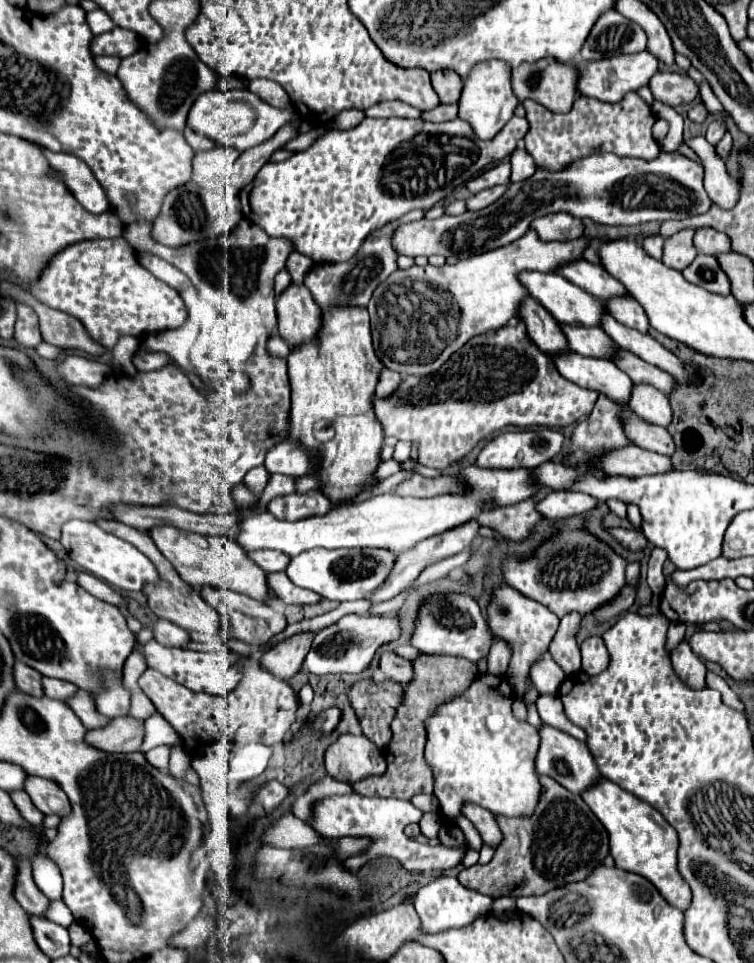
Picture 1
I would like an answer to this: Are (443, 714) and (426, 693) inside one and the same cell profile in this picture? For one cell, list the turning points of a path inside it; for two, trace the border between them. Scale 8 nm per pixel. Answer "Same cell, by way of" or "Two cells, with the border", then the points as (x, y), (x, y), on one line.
Two cells, with the border (433, 793), (435, 783), (434, 772), (425, 759), (427, 741), (425, 720), (431, 715), (431, 712), (434, 712), (438, 705), (464, 693), (479, 674)

